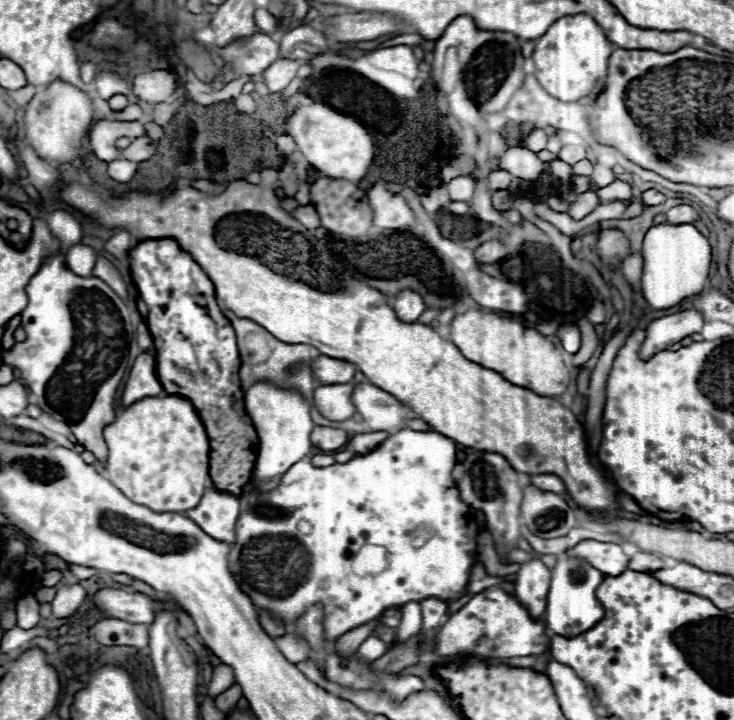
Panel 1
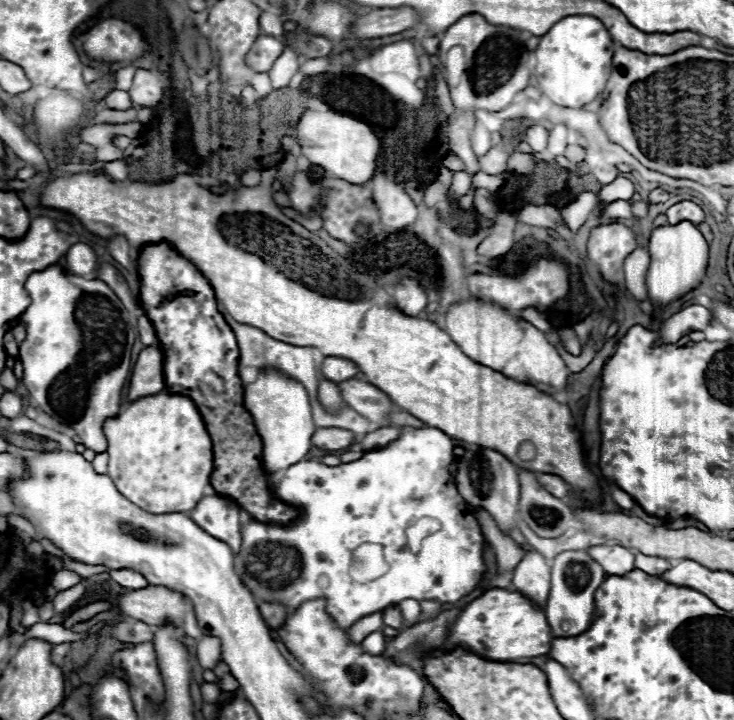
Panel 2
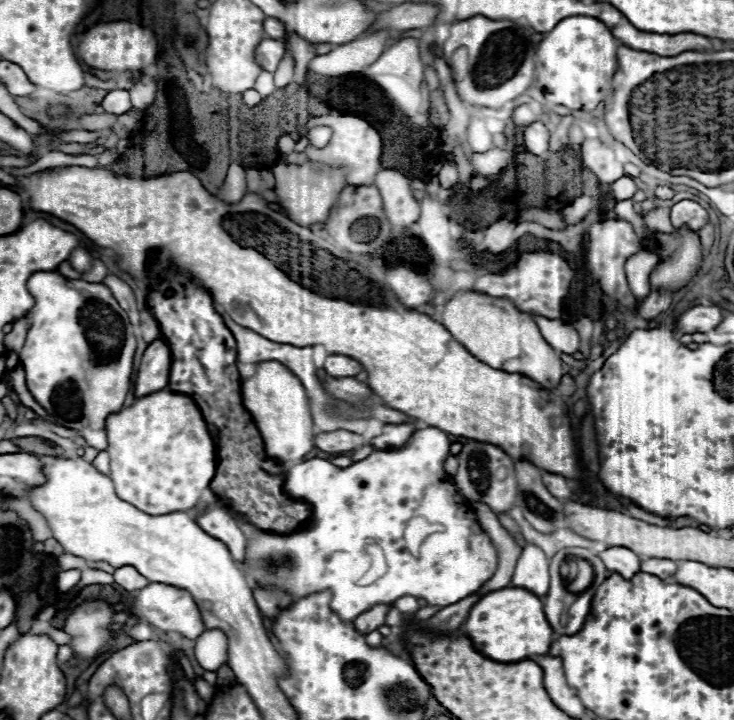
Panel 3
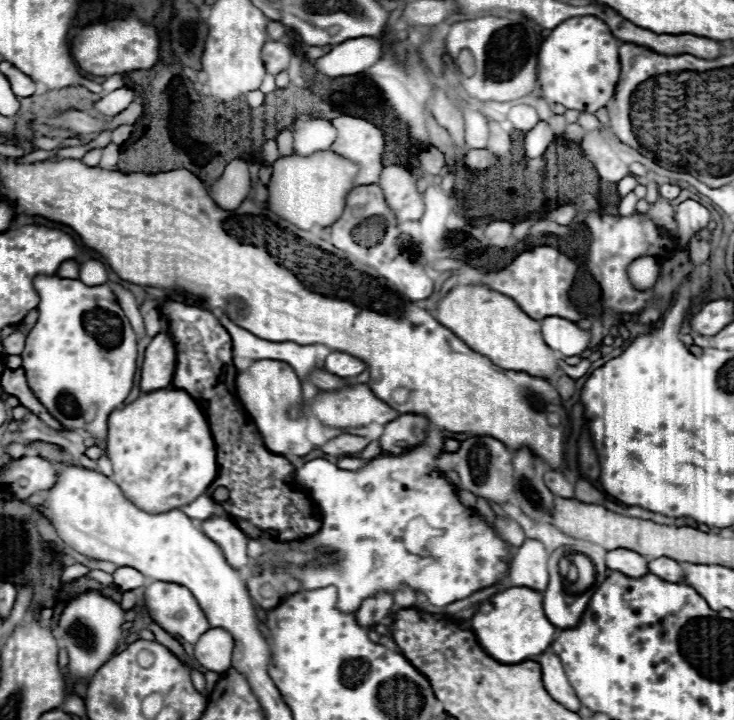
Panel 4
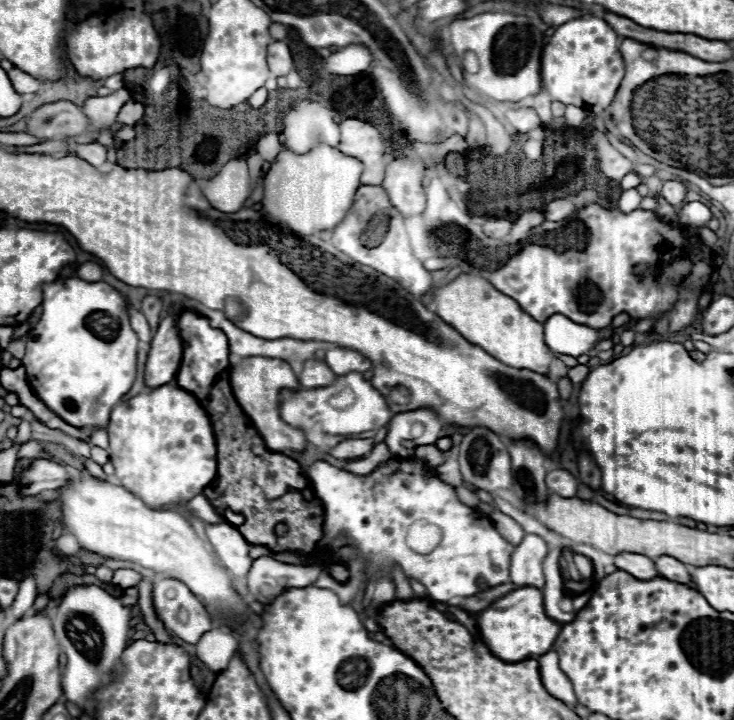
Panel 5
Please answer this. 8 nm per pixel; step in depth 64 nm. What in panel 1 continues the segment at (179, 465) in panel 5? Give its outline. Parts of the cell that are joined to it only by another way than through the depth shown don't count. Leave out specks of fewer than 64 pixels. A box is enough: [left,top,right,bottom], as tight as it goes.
[104,396,210,512]

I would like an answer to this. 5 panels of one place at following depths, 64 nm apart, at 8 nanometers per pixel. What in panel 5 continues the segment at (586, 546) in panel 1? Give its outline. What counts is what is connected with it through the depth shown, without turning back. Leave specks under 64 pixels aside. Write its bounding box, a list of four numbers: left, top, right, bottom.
[614,552,658,580]

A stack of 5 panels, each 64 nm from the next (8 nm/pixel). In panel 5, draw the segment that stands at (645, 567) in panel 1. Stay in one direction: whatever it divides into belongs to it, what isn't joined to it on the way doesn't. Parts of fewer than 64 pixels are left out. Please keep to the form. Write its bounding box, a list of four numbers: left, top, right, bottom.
[656,556,696,588]

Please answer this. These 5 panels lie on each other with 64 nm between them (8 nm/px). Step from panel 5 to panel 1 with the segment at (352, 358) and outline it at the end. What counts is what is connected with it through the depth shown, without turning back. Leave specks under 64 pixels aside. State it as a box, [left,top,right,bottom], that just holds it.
[310,356,356,384]

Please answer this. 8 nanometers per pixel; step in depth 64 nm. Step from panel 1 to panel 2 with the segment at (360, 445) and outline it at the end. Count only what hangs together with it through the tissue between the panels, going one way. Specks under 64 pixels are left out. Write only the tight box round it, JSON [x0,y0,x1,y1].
[360,426,404,450]

